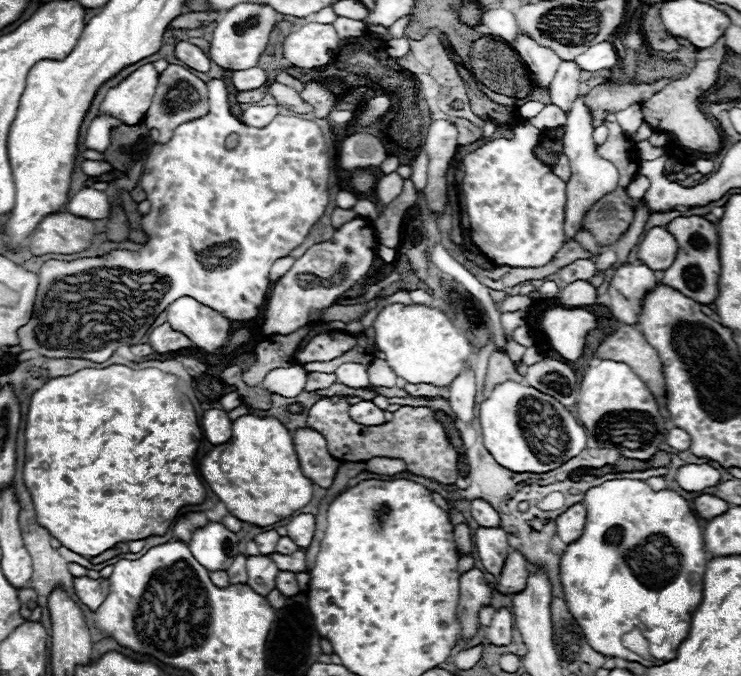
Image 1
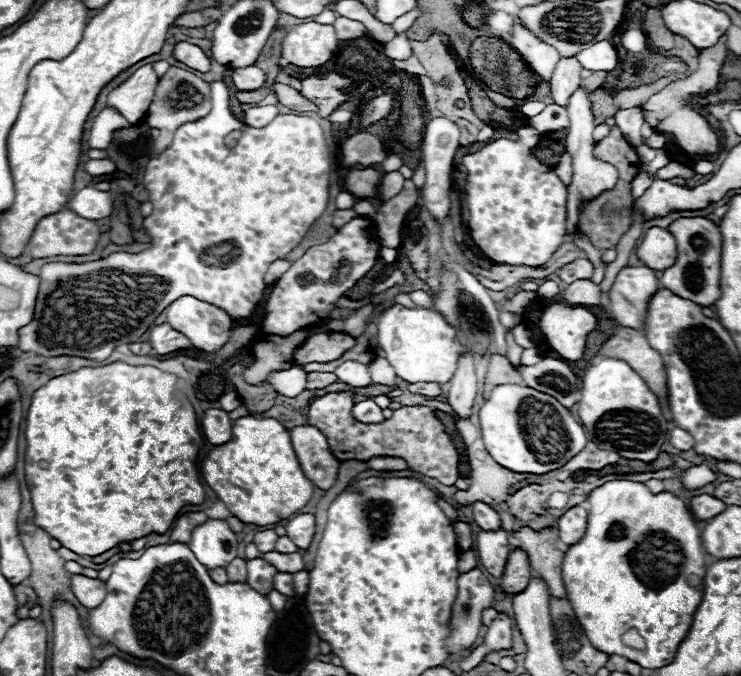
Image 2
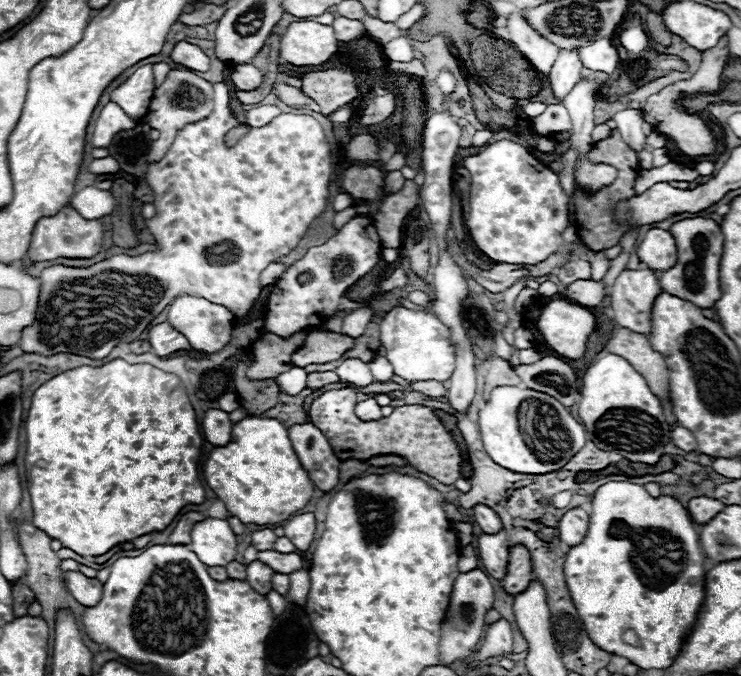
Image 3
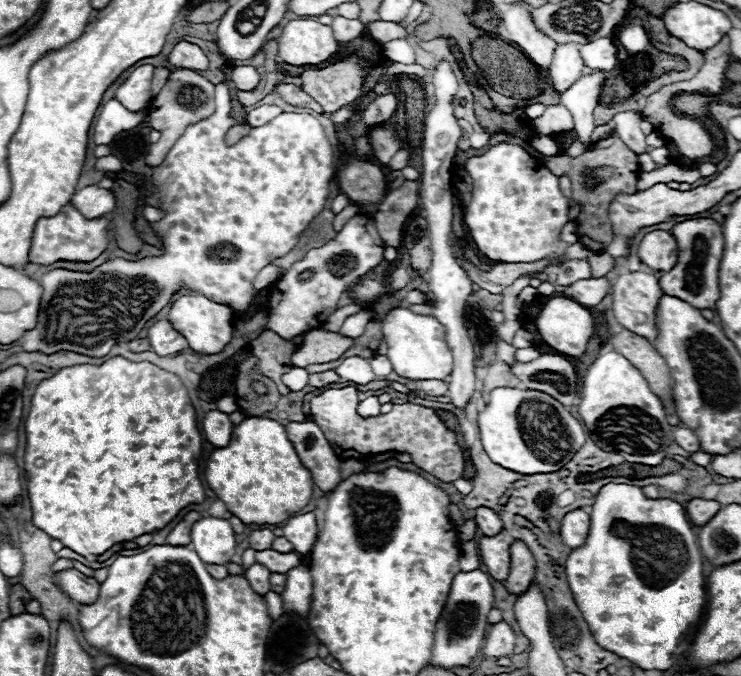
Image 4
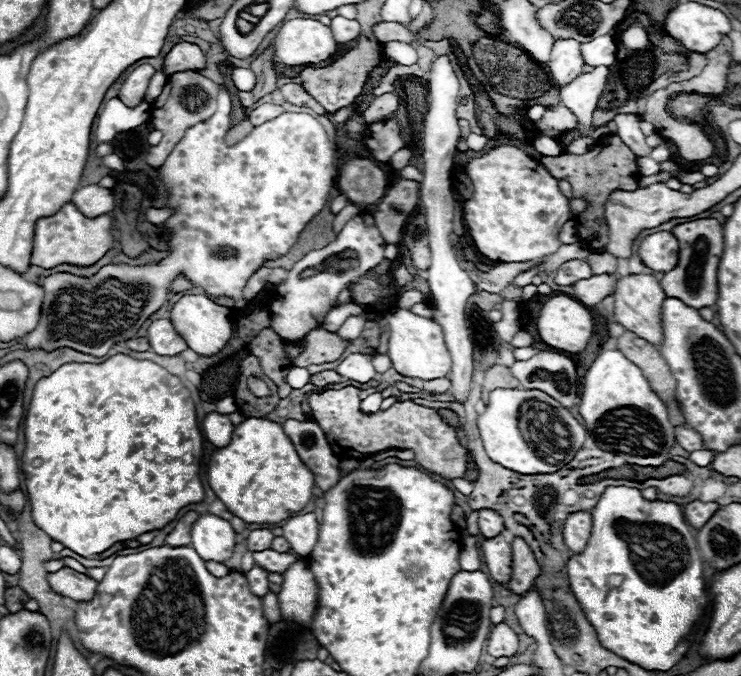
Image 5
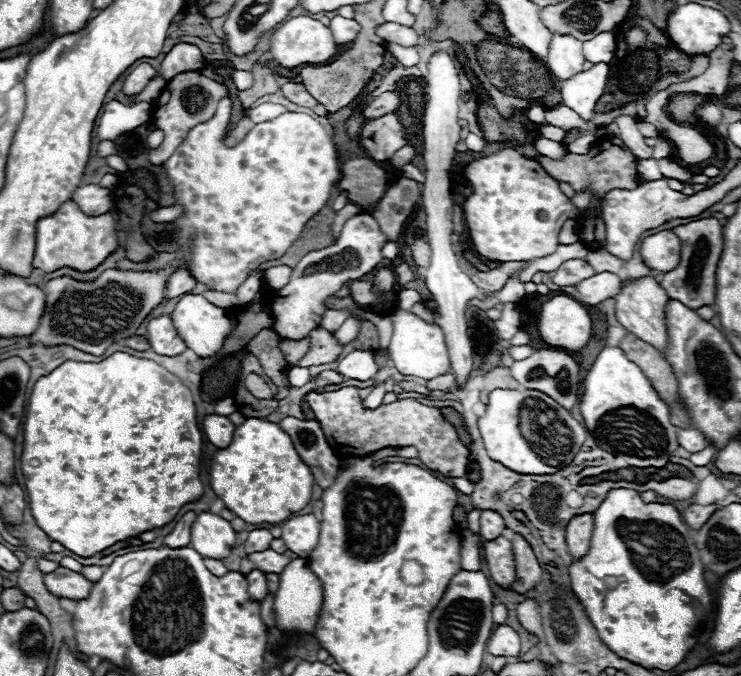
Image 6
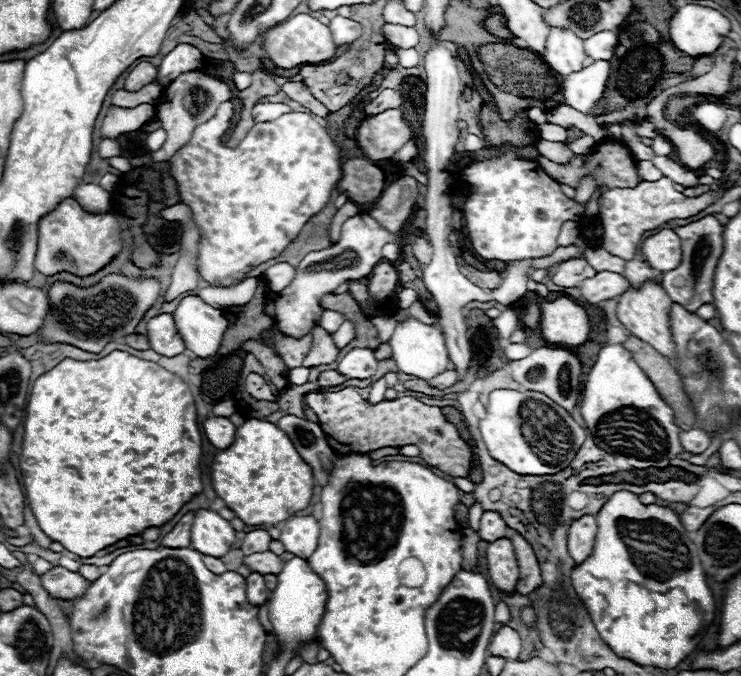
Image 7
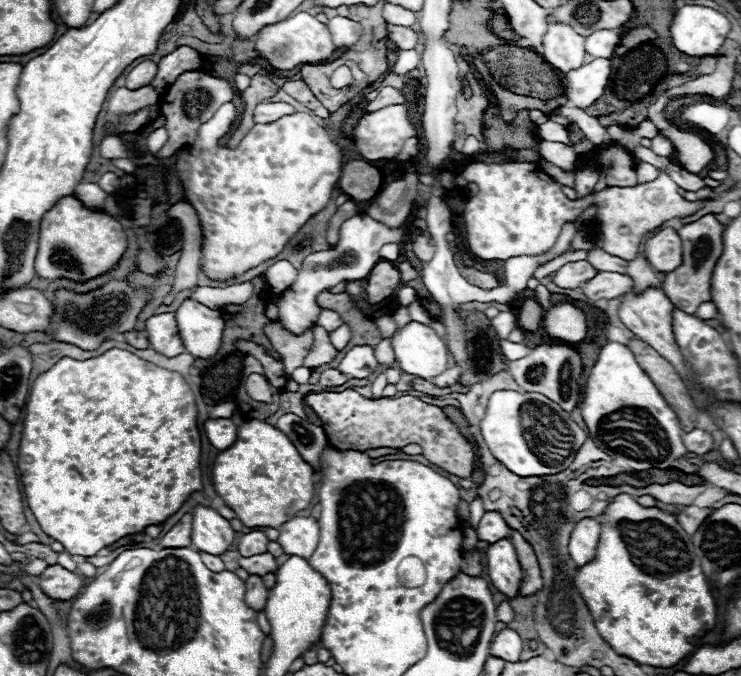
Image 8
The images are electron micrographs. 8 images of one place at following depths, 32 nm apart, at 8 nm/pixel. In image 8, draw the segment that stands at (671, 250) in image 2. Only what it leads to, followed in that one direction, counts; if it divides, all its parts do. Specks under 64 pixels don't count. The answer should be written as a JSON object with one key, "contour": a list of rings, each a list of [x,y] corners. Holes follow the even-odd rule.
{"contour":[[[662,228],[644,246],[646,258],[658,272],[672,272],[682,264],[682,242],[674,228]]]}

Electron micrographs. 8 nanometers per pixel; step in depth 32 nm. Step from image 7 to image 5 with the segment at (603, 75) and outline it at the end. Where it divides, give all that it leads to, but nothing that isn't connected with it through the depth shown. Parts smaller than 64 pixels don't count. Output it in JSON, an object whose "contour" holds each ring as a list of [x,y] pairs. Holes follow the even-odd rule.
{"contour":[[[596,66],[592,72],[584,72],[576,76],[572,82],[568,82],[562,90],[562,104],[568,106],[576,118],[580,118],[578,130],[586,136],[592,132],[592,114],[596,110],[598,98],[604,92],[604,84],[608,78],[606,66]]]}

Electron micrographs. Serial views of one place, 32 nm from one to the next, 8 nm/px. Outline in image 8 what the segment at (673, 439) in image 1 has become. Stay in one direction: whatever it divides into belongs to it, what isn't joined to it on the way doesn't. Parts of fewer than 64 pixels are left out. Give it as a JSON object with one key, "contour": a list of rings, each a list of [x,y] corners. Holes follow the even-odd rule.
{"contour":[[[694,428],[692,432],[684,434],[684,446],[688,446],[688,450],[694,454],[706,454],[712,450],[714,438],[708,432]]]}

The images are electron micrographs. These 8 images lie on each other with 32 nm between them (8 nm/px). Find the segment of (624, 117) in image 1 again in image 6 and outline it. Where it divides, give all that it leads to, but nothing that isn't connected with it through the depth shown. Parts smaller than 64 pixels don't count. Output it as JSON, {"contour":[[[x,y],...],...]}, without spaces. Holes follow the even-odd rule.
{"contour":[[[618,118],[616,120],[620,128],[620,138],[622,142],[630,148],[630,152],[640,160],[640,158],[652,158],[652,148],[644,144],[644,136],[638,132],[638,122],[634,118]]]}

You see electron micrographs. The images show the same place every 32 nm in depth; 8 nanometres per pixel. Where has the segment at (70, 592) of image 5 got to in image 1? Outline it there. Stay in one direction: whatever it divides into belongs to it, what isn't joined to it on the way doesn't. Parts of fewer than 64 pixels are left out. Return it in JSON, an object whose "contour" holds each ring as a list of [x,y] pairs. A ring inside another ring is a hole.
{"contour":[[[74,576],[74,592],[82,604],[86,604],[90,610],[96,610],[108,596],[108,580]]]}

